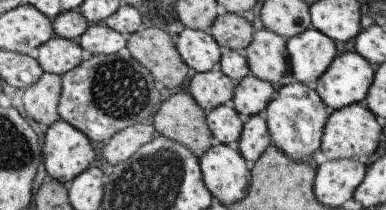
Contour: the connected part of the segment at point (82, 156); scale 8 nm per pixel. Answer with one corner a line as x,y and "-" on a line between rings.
59,119
45,132
42,160
47,174
61,184
71,182
95,162
90,138
67,121

